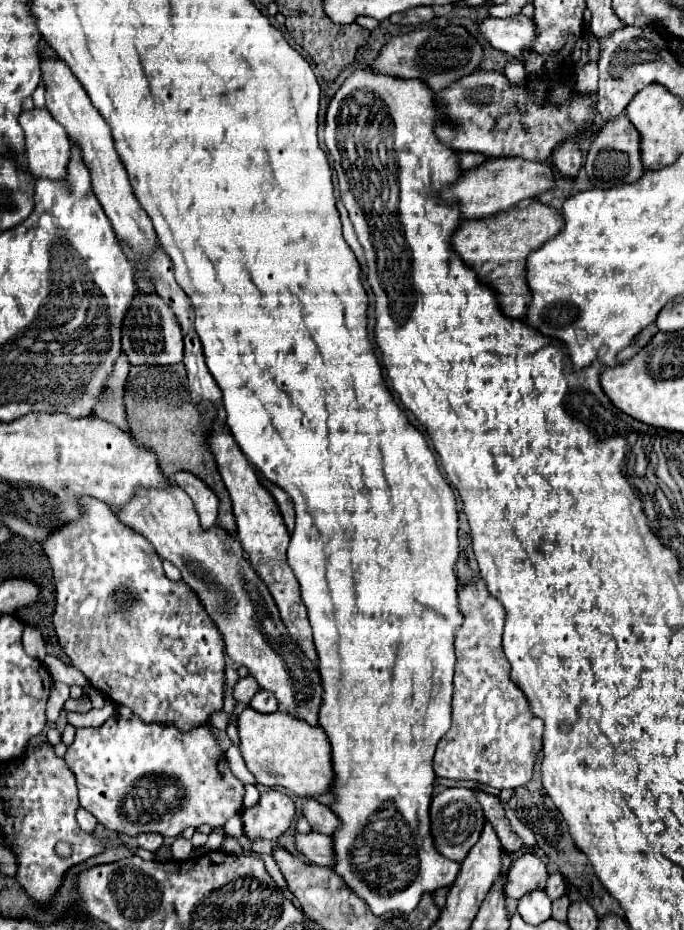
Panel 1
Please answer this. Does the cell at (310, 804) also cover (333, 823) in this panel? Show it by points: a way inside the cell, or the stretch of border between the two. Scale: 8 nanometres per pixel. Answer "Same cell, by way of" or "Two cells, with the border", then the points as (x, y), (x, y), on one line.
Same cell, by way of (320, 820)

